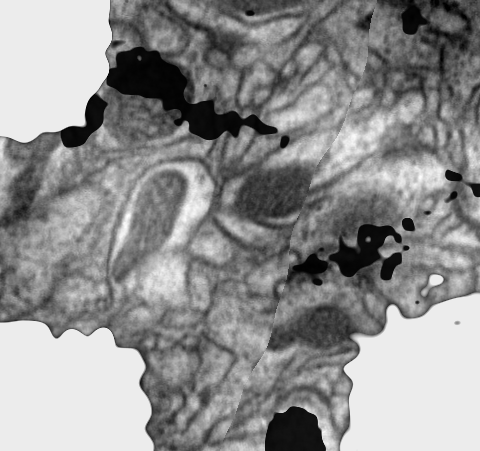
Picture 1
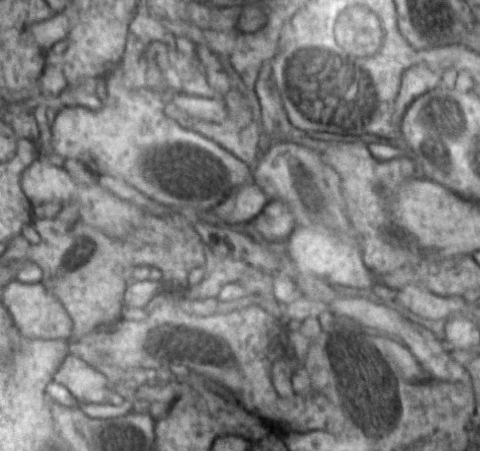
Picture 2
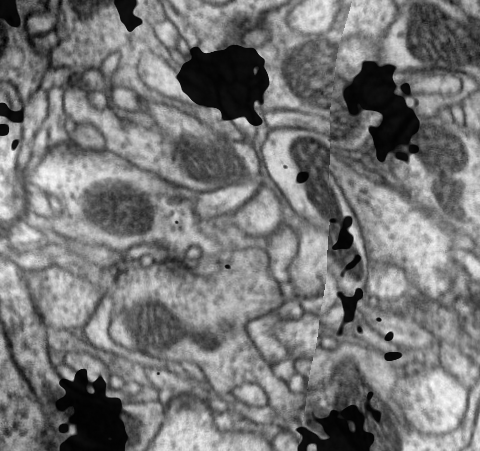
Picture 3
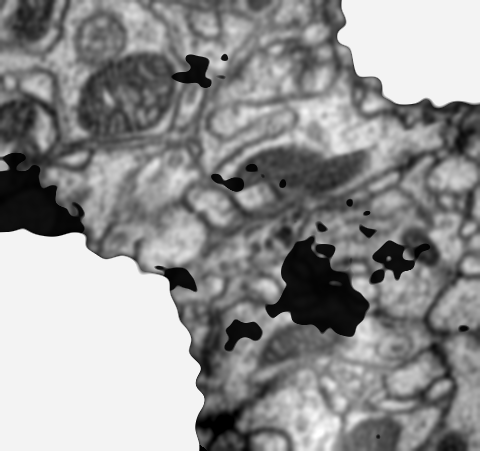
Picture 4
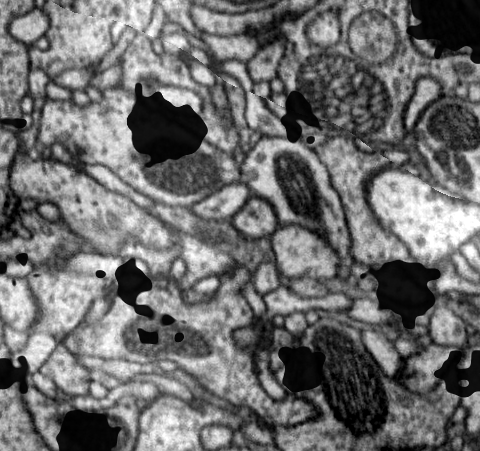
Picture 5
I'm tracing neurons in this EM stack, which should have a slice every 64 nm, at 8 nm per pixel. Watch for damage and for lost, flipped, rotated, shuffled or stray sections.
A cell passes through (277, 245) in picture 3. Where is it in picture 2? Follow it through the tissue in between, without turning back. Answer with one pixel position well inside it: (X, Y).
(285, 291)

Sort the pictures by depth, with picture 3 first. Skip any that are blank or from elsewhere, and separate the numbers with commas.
3, 1, 5, 2, 4

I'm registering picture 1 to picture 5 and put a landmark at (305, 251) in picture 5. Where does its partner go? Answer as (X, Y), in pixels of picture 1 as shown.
(155, 272)

